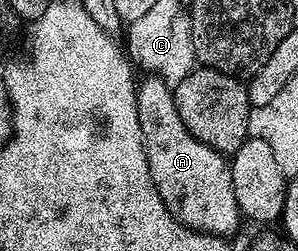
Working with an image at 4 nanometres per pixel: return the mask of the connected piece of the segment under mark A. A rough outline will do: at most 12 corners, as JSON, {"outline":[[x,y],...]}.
{"outline":[[148,76],[138,109],[169,212],[239,231],[225,155],[189,134],[173,87]]}

